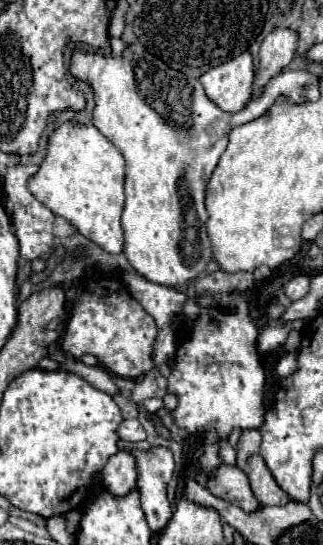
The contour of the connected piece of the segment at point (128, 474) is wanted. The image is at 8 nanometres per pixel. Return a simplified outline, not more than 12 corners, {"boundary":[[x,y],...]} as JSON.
{"boundary":[[119,451],[103,467],[103,487],[115,495],[137,481],[133,453]]}

